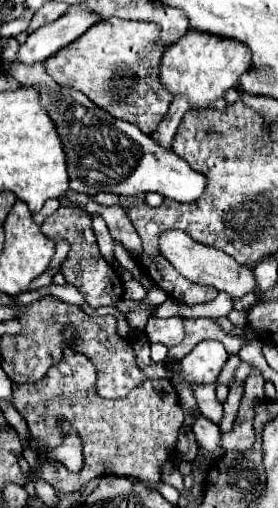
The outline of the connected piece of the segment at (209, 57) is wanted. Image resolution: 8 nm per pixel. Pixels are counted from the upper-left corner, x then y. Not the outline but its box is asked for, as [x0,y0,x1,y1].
[159,30,251,110]

